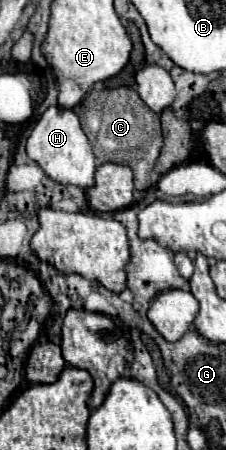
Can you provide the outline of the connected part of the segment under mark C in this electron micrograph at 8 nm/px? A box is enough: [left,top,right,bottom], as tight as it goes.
[78,86,162,191]

